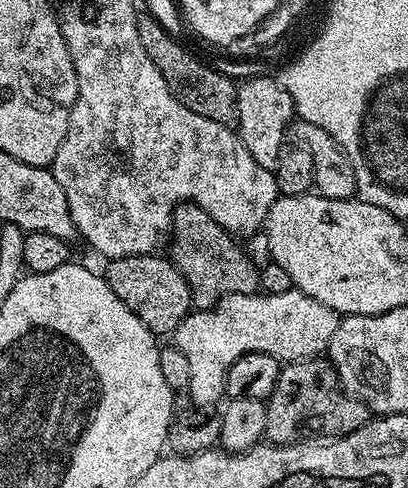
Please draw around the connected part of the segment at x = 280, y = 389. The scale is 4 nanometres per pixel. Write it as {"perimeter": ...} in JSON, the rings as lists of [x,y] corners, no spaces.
{"perimeter":[[[321,356],[284,363],[279,380],[275,380],[275,388],[265,402],[265,411],[265,438],[273,444],[288,444],[310,436],[325,436],[330,432],[350,434],[355,432],[355,428],[363,428],[371,417],[367,404],[341,389],[333,363]]]}

